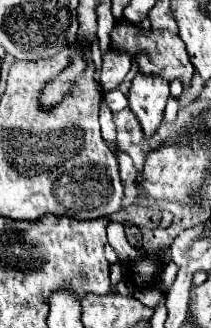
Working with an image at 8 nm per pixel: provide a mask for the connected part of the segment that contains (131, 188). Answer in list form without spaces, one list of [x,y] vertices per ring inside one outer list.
[[[119,152],[116,155],[116,158],[119,165],[120,177],[125,187],[125,199],[122,201],[122,208],[124,209],[127,206],[132,205],[137,198],[137,170],[135,169],[133,161],[129,155]]]

